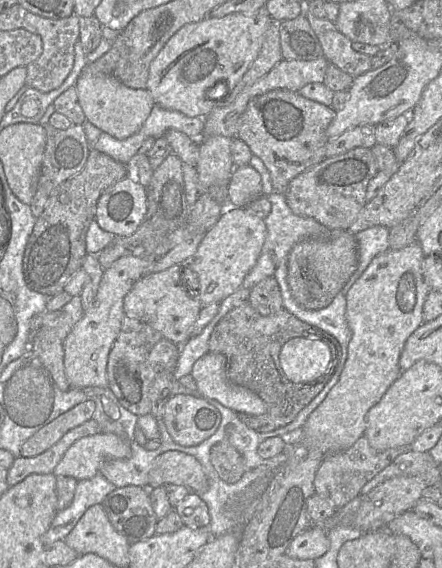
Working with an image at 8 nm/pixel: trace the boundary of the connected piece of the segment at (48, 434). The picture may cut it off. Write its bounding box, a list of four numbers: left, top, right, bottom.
[20,401,95,457]

